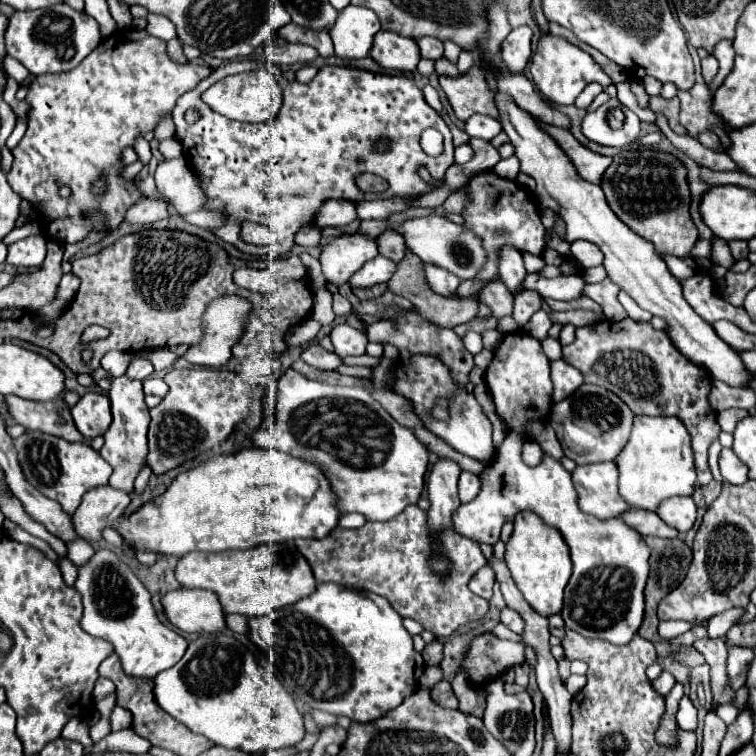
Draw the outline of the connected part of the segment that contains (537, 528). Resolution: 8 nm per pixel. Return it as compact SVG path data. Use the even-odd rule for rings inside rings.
M519 511L515 515L513 533L505 545L505 563L519 591L537 613L549 617L561 611L563 589L571 577L571 557L565 539L555 527L545 525L533 511Z

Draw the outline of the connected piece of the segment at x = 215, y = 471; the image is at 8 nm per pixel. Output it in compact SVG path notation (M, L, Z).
M245 449L235 455L215 455L195 469L181 473L159 501L145 503L131 517L115 527L133 549L149 549L161 555L187 555L191 551L233 551L251 549L261 543L283 543L299 537L321 539L329 535L341 519L337 495L317 463L285 455L277 449Z

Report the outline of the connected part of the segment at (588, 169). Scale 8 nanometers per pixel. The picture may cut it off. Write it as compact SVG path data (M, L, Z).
M541 123L541 127L559 143L559 147L569 155L569 159L573 161L573 165L577 167L577 173L589 181L589 183L595 183L595 185L601 185L601 179L603 179L603 173L605 169L611 165L613 157L605 157L605 155L599 155L595 151L589 151L587 147L583 147L567 129L559 129L559 127L553 127L553 125L545 125Z

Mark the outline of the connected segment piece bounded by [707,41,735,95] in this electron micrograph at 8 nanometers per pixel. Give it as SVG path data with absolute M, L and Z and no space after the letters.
M721 41L715 49L715 59L719 61L719 73L715 75L715 79L707 85L711 95L717 91L717 87L725 81L725 77L731 73L733 69L733 61L735 61L735 51L731 47L731 41Z

